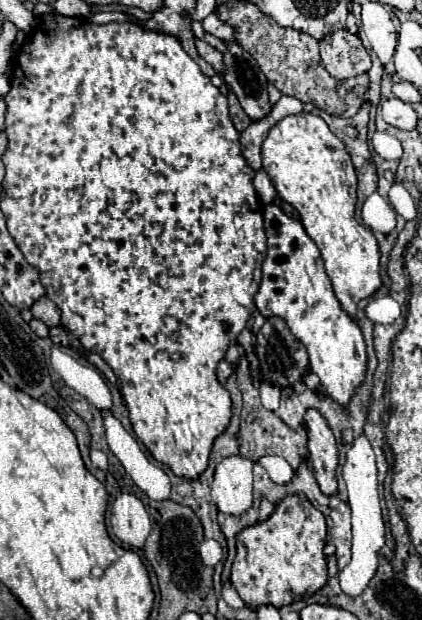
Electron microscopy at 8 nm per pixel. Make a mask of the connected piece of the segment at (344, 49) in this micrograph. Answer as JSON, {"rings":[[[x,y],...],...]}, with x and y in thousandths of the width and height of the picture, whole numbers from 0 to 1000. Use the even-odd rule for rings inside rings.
{"rings":[[[822,47],[770,56],[770,63],[756,66],[756,79],[770,111],[794,127],[827,127],[879,111],[879,92],[851,56],[836,56]]]}

